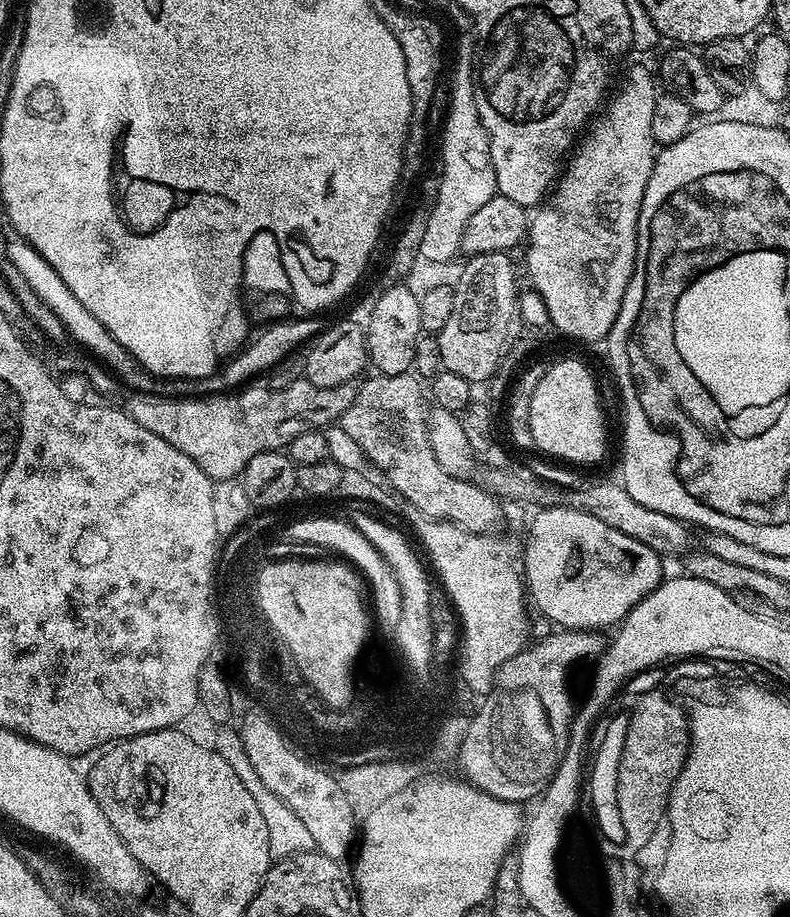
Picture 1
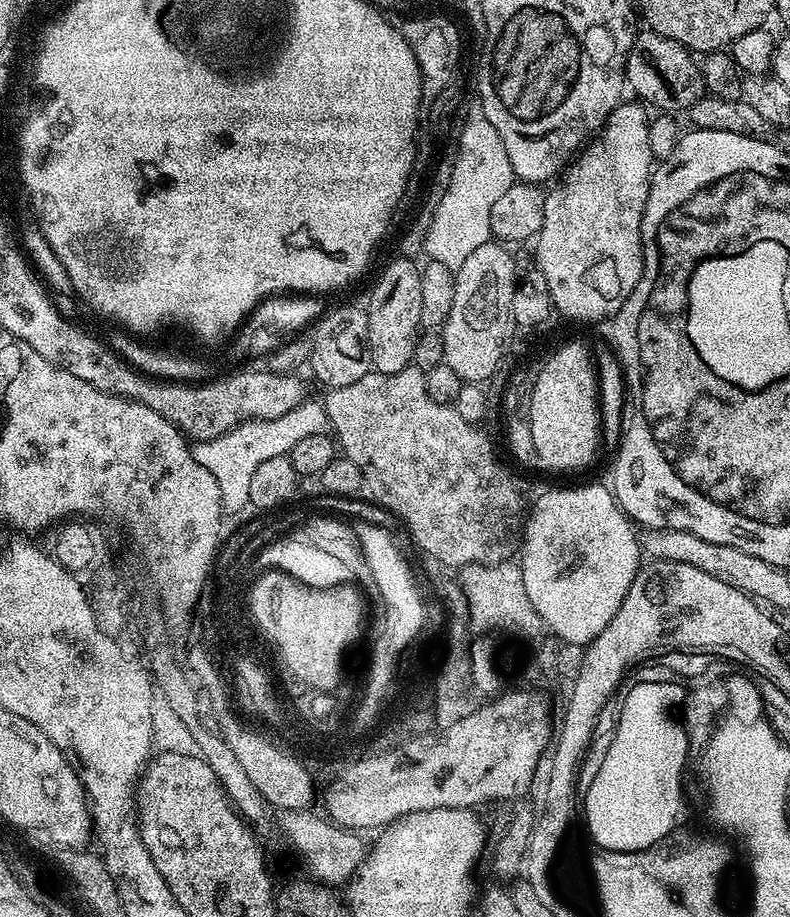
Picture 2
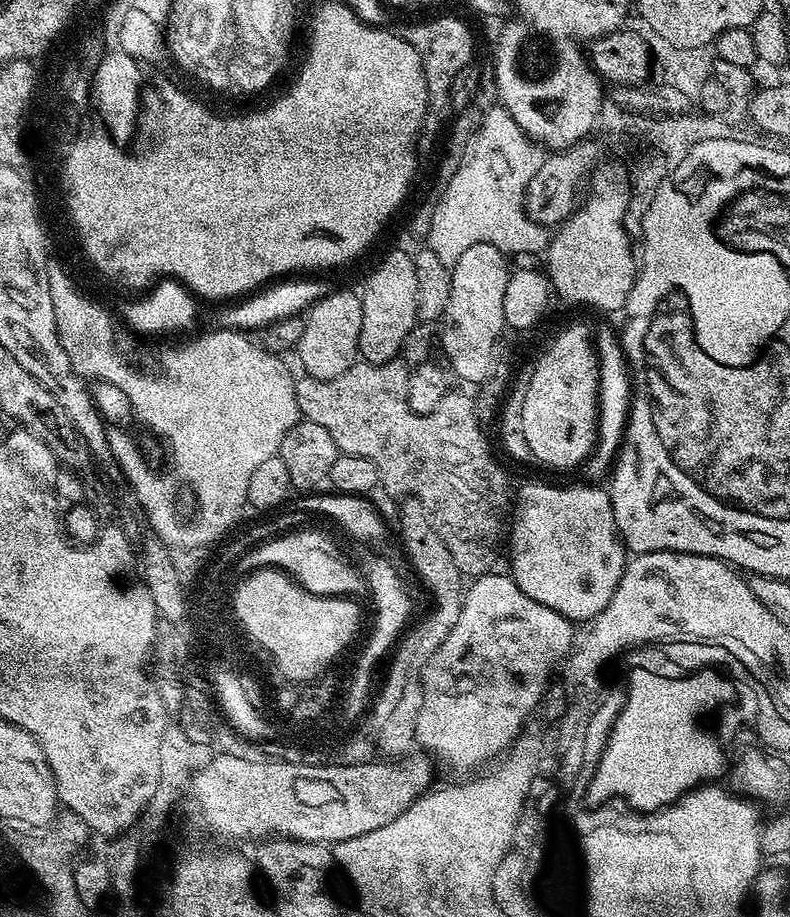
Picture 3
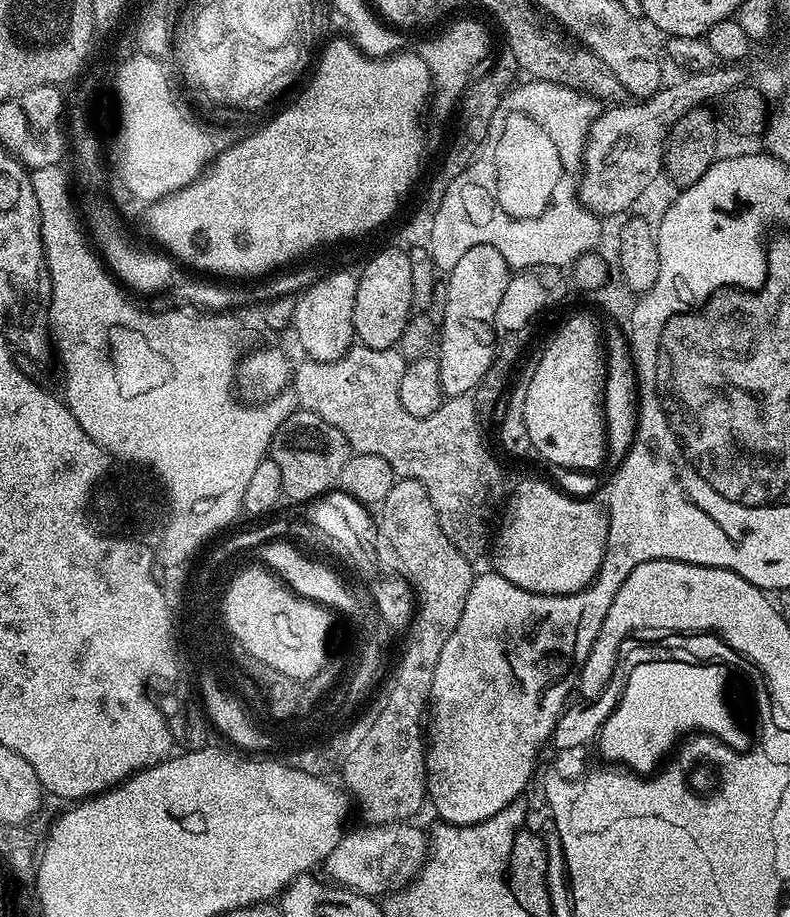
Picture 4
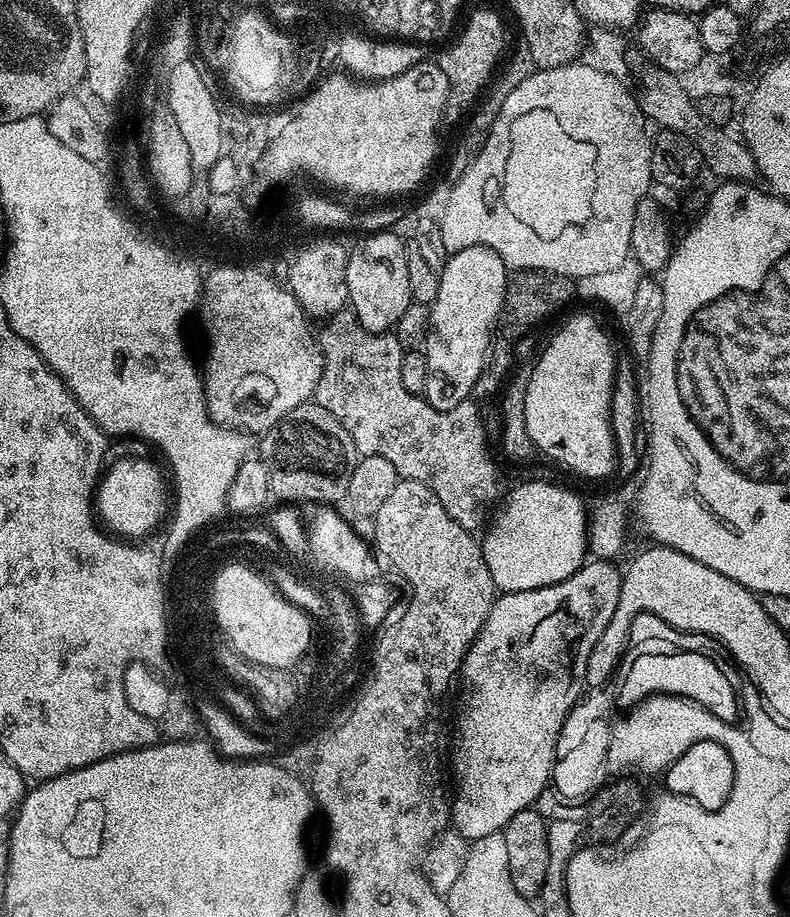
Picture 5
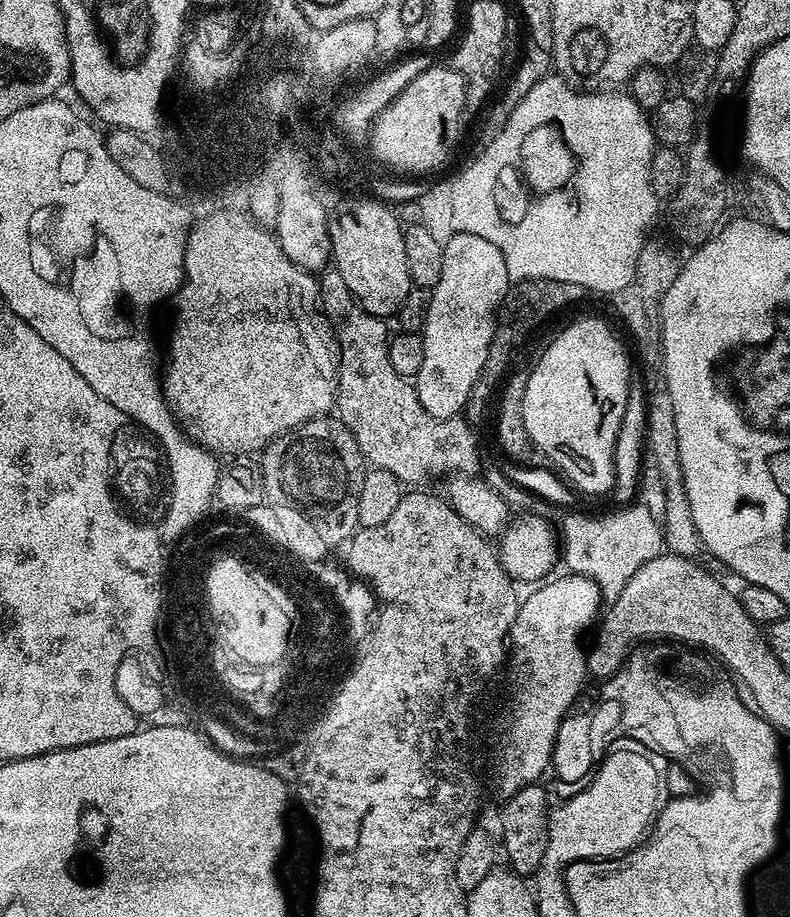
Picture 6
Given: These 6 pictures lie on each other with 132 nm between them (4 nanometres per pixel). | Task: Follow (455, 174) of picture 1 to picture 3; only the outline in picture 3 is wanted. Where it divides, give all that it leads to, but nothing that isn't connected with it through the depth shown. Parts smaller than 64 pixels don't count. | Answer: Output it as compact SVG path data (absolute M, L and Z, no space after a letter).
M500 107L492 112L488 120L484 121L484 132L480 132L480 140L472 144L472 152L468 152L468 160L464 163L457 180L453 180L452 188L448 189L448 196L444 196L439 211L436 212L436 221L433 224L433 247L442 260L458 262L470 246L489 244L498 251L511 252L540 252L543 253L550 243L550 232L543 224L536 224L524 212L524 195L528 193L530 178L538 174L538 166L542 166L546 152L536 141L531 140L510 118L507 110Z

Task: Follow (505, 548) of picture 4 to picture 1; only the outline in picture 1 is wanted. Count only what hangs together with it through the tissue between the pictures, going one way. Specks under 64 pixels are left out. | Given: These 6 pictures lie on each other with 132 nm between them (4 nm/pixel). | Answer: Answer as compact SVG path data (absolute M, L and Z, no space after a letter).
M549 505L538 511L530 526L524 550L522 548L524 580L535 609L537 606L557 627L569 631L602 630L605 625L613 627L642 598L663 583L663 559L644 543L577 508Z

